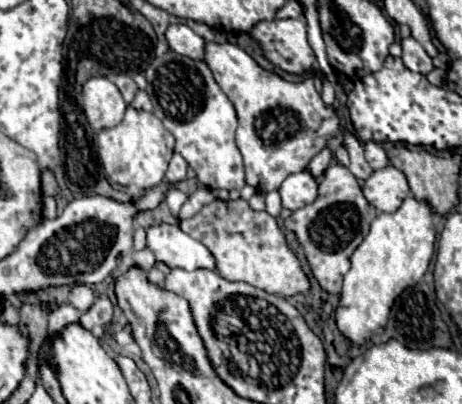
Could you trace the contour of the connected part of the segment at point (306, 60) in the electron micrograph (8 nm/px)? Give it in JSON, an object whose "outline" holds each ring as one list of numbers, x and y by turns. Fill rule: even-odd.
{"outline":[[300,19,262,21,250,35,262,43,268,59,288,73,306,73,316,63,306,37,306,23]]}

